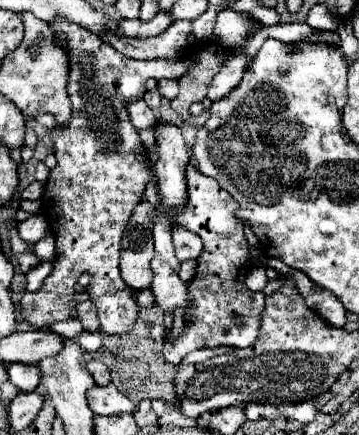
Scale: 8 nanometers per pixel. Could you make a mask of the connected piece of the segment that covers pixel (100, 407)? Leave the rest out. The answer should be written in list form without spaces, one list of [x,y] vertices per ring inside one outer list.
[[[113,384],[105,388],[99,386],[91,388],[91,392],[87,392],[87,400],[89,400],[89,408],[97,416],[115,416],[123,412],[133,414],[137,410],[137,406],[125,394],[121,394]]]

